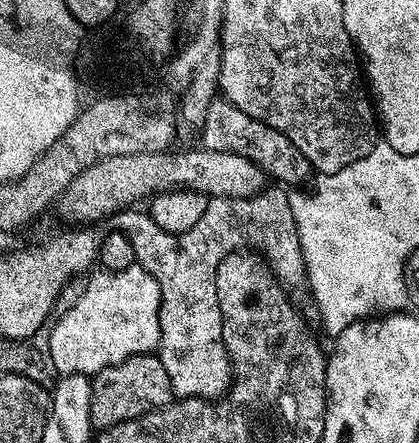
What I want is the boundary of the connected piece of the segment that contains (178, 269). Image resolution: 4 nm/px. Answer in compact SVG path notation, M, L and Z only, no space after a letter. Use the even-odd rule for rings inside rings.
M272 185L267 189L260 191L256 194L256 203L252 203L252 207L244 207L244 203L216 203L216 207L212 207L212 211L206 211L208 213L208 219L204 219L204 223L200 223L200 227L196 225L196 231L190 229L192 235L188 232L181 235L171 235L166 233L162 229L158 229L158 225L154 225L154 221L149 217L147 210L144 209L129 209L126 211L120 211L117 215L112 216L110 220L111 230L120 231L130 241L130 245L134 245L134 253L136 254L136 263L142 266L150 272L154 277L154 281L158 281L160 286L161 296L165 300L172 299L172 303L168 301L161 302L160 305L160 346L158 348L158 354L162 365L166 368L166 377L170 377L170 385L172 386L172 394L176 397L183 397L186 399L208 399L215 400L218 396L221 396L229 386L230 382L230 370L229 359L227 355L227 349L224 348L223 335L222 335L222 323L223 319L220 316L219 301L216 296L215 287L215 275L218 269L219 263L224 257L232 252L239 252L241 249L252 248L257 252L262 253L263 258L266 260L268 266L270 266L273 274L279 279L281 284L296 287L305 282L306 272L304 269L304 254L302 253L302 245L300 244L300 238L298 237L298 229L294 225L294 213L290 213L290 201L288 200L288 191L283 186Z

